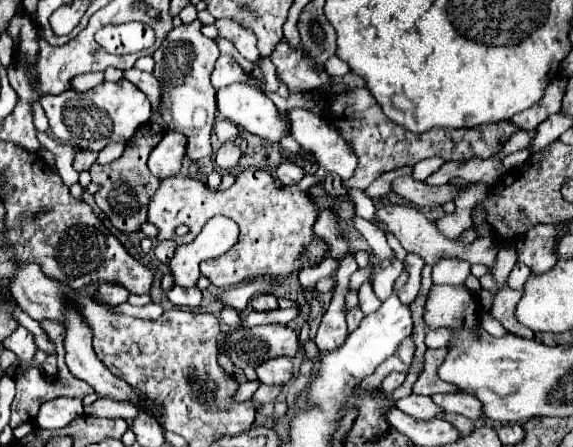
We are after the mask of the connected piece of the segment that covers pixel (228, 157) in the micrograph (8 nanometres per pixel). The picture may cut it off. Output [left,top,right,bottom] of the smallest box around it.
[215,141,241,169]

